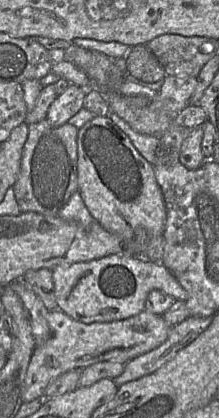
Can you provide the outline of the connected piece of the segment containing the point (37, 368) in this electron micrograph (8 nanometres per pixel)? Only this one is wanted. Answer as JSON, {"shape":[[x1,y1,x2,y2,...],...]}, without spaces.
{"shape":[[57,309,48,312,47,321,50,335,43,344,35,347,25,374,24,384,26,385,26,397,32,400,43,396,48,384,53,379,69,370,84,369,99,362,113,361,127,363,129,360,157,348,167,339,172,327,165,322,161,315,146,311,127,319,85,324]]}

